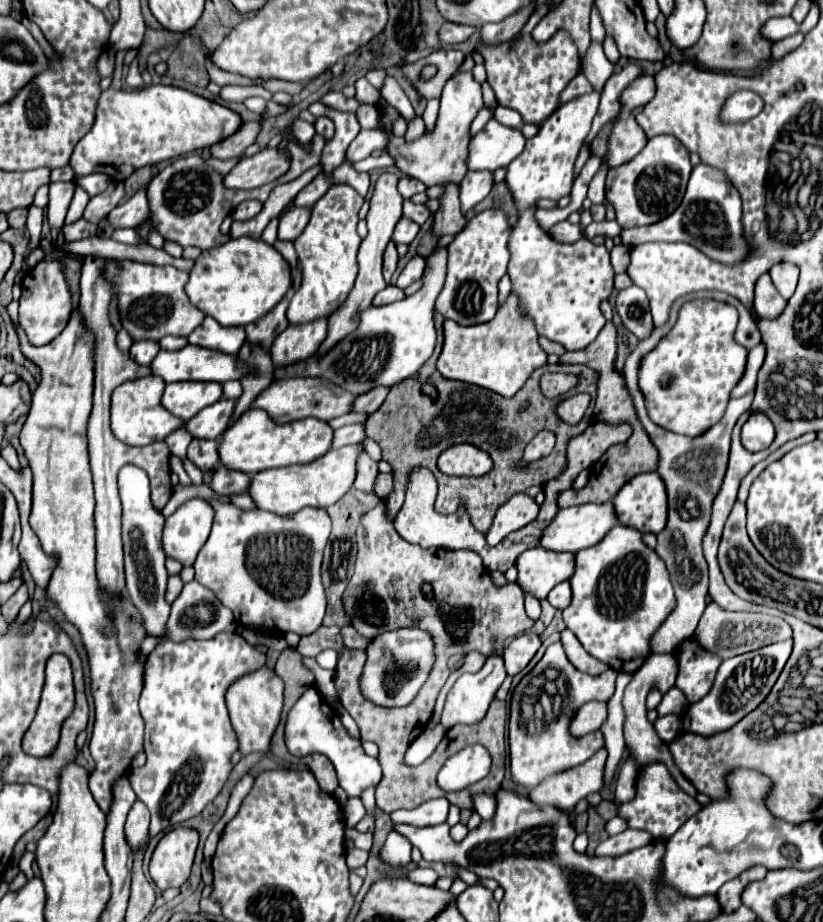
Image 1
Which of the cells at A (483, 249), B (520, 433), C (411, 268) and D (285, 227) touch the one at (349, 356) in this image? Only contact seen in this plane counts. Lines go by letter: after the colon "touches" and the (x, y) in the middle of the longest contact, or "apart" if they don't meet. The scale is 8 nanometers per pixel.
A: touches (444, 279)
B: touches (401, 381)
C: touches (425, 268)
D: apart

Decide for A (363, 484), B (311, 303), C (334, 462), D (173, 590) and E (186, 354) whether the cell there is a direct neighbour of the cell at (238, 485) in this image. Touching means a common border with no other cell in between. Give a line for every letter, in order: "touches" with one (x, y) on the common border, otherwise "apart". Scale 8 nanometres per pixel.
A: apart
B: apart
C: touches (247, 484)
D: apart
E: apart

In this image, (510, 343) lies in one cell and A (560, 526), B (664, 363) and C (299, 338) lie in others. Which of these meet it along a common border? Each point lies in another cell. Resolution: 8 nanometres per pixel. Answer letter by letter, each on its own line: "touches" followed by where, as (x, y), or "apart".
A: apart
B: apart
C: apart

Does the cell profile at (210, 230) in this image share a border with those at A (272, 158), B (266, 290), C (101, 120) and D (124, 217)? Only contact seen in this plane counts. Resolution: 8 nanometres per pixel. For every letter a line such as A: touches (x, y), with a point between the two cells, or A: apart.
A: touches (250, 189)
B: touches (216, 246)
C: touches (182, 155)
D: touches (148, 204)

